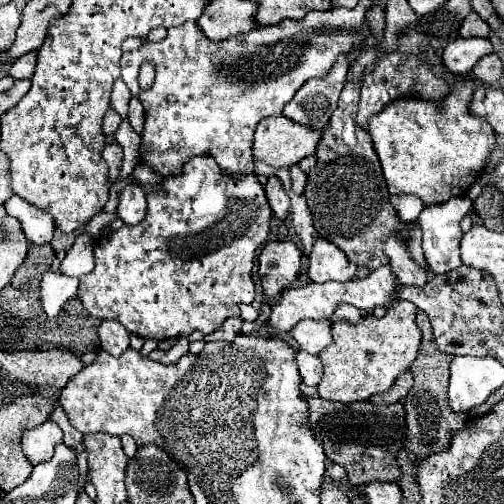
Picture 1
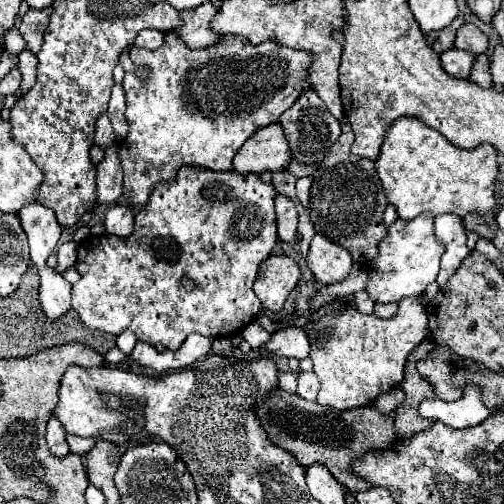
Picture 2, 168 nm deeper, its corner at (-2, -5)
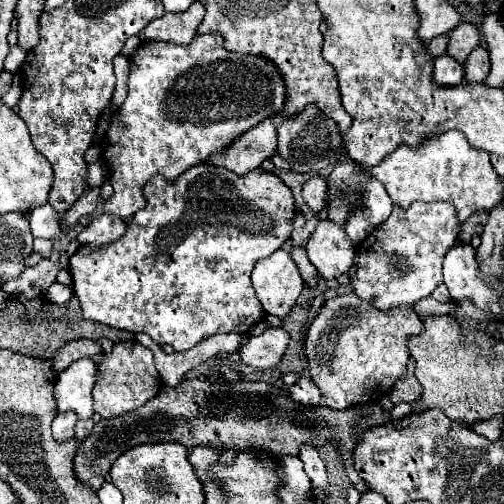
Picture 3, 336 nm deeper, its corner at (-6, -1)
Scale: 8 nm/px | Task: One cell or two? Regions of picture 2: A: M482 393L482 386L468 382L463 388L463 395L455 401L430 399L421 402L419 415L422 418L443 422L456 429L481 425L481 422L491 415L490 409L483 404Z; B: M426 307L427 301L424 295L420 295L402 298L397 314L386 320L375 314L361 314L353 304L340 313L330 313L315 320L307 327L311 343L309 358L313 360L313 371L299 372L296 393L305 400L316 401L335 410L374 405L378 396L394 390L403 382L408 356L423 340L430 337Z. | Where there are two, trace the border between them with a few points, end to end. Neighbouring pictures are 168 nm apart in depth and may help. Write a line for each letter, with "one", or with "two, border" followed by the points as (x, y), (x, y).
A: one
B: two, border (313, 370), (319, 382), (316, 400)

